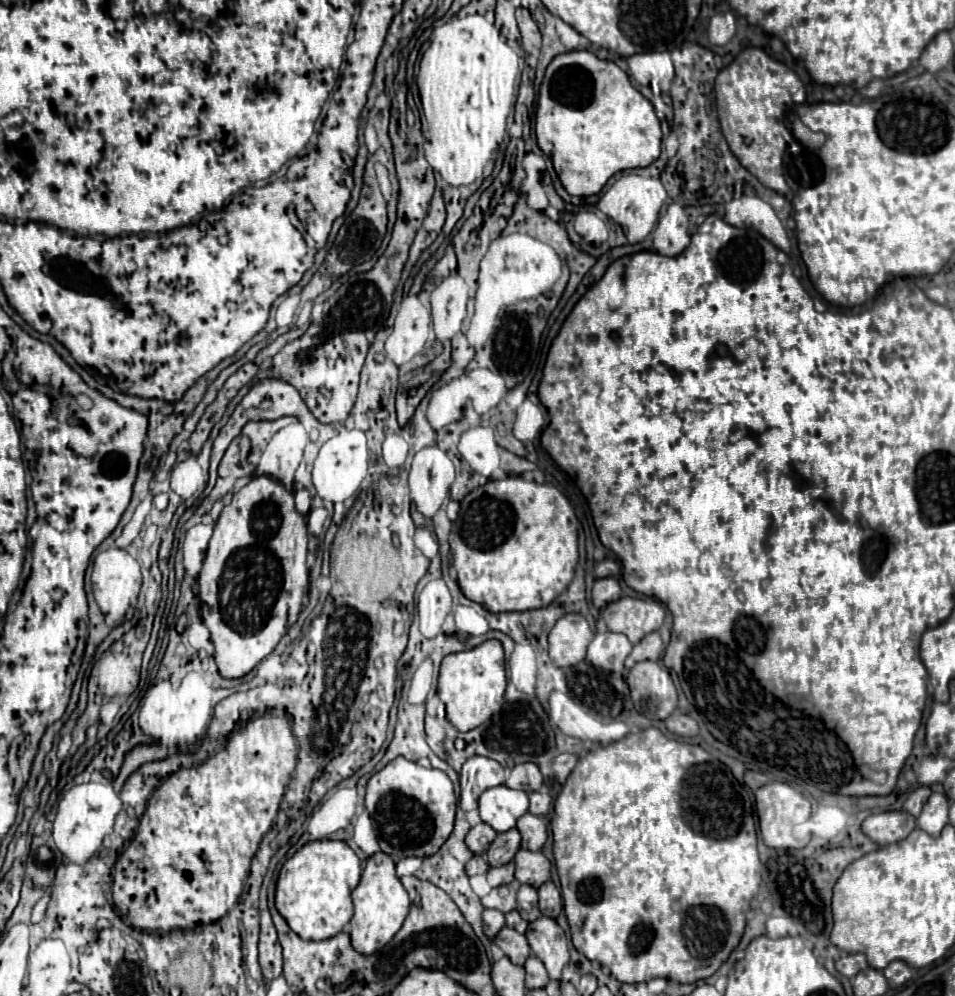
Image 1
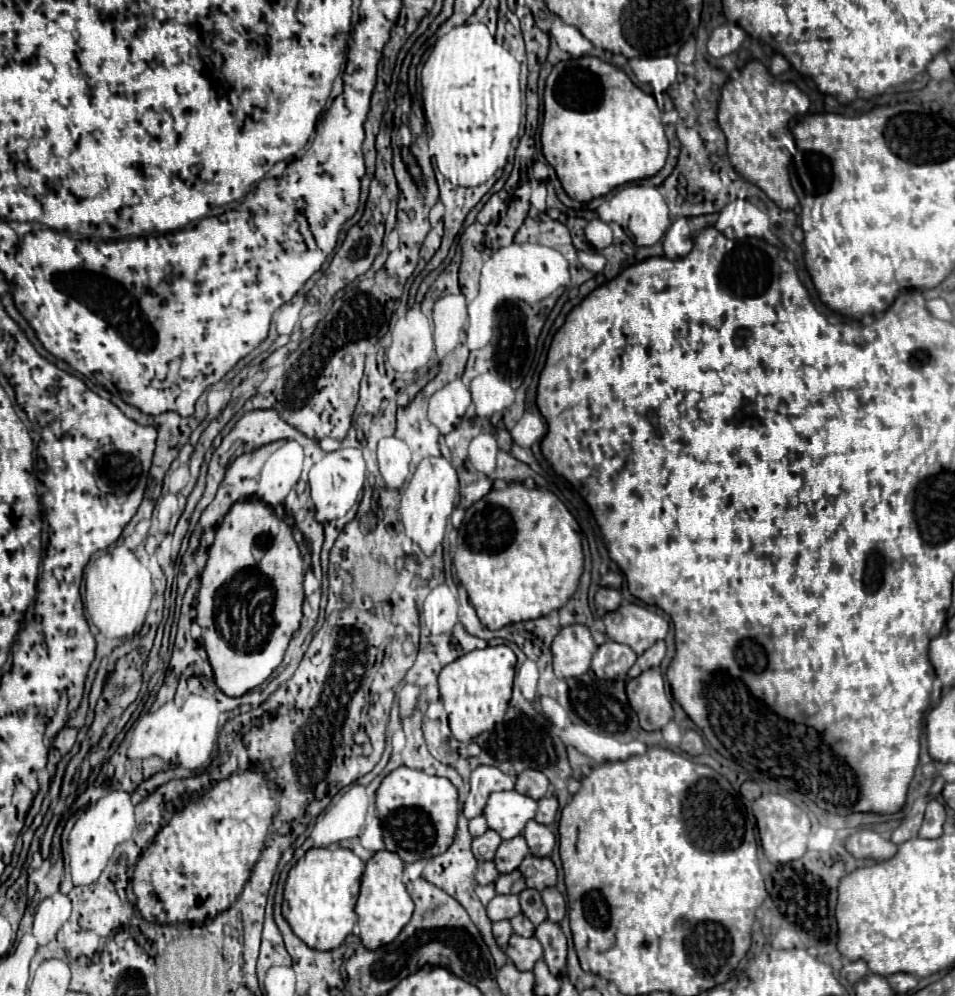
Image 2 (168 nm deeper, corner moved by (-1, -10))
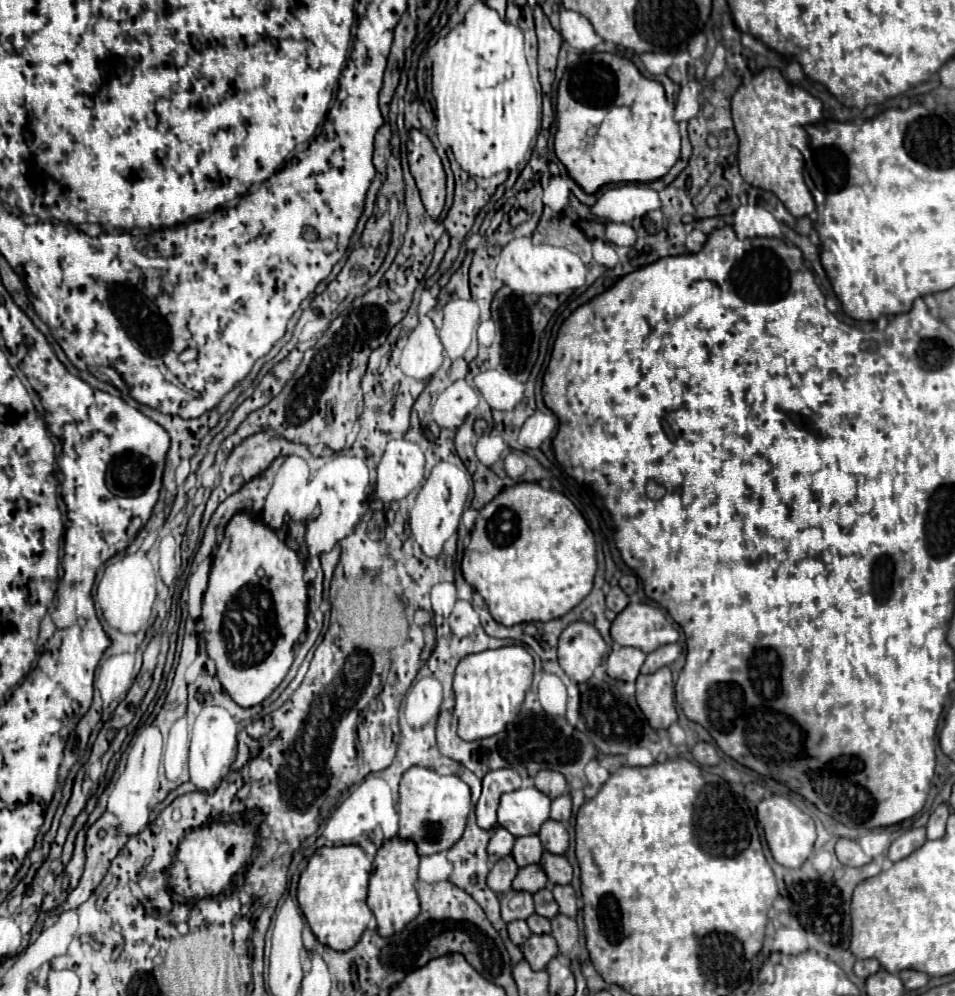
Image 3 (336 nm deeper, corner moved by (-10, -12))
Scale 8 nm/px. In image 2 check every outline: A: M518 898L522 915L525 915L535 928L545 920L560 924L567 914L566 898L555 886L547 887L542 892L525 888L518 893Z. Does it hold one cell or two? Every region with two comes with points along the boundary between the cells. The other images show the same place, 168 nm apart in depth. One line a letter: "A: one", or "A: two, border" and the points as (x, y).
A: two, border (541, 892), (540, 897), (545, 907), (547, 919)

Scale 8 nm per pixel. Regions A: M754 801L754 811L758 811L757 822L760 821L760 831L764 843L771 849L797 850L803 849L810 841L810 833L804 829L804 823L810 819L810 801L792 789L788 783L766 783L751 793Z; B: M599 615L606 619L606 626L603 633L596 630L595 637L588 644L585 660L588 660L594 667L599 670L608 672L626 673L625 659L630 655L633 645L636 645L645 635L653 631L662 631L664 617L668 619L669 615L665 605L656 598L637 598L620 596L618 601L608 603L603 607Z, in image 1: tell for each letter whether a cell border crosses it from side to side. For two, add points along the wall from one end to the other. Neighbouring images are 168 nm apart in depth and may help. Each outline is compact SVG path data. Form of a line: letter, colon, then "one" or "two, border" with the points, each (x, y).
A: one
B: two, border (605, 629), (622, 633), (633, 644)

